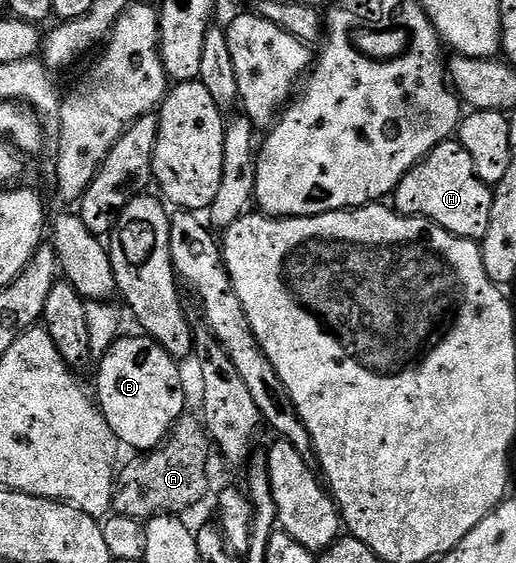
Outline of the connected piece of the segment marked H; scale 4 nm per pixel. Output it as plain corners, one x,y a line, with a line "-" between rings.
449,139
427,153
398,183
394,208
403,216
425,217
456,237
480,243
490,227
493,192
493,186
478,179
474,159
470,159
466,147
462,147
459,140

